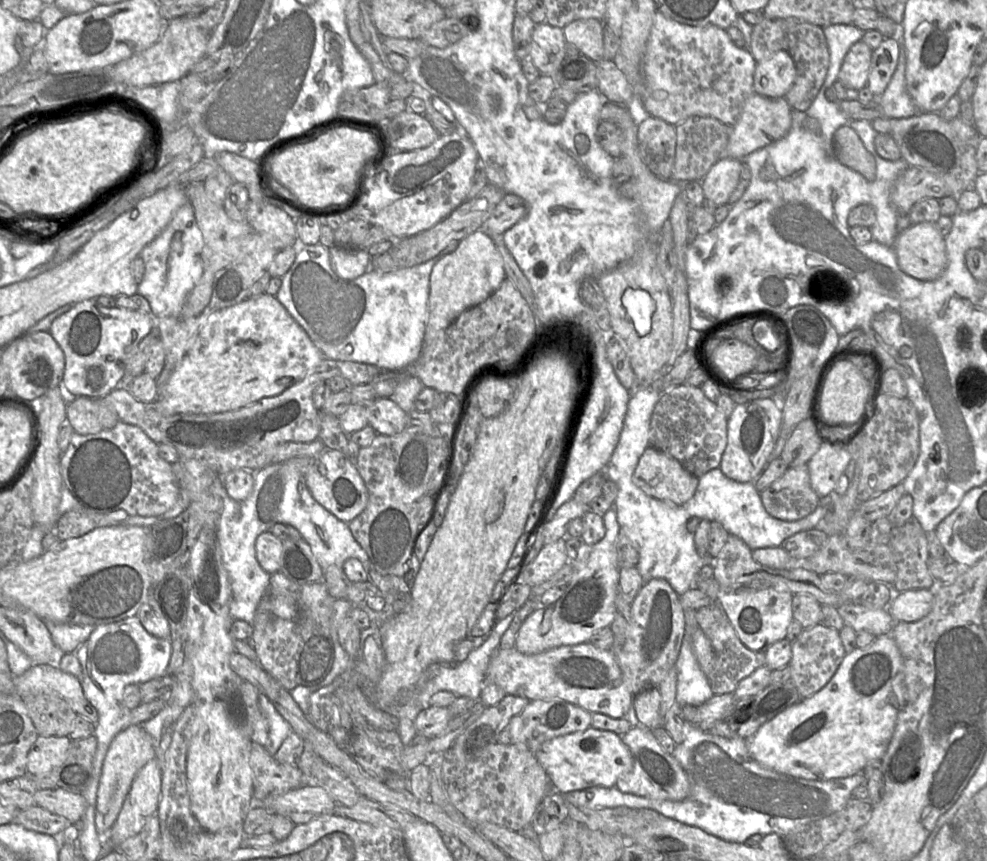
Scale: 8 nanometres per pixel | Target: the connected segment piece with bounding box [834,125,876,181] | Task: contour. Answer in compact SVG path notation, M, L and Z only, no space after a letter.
M844 125L835 131L834 151L841 163L861 173L867 180L875 180L875 160L853 128Z

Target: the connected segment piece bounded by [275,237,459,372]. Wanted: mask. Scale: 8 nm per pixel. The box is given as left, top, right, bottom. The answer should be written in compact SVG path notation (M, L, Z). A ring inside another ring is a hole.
M297 237L292 246L296 252L295 261L281 278L281 287L275 297L306 331L325 359L361 362L381 370L401 372L418 359L423 347L431 271L439 260L455 251L458 244L459 241L452 241L436 257L414 267L389 273L368 270L354 280L345 280L331 267L330 248L321 244L306 245Z

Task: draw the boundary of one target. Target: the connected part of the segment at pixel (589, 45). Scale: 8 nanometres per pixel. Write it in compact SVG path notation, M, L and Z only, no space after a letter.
M577 19L562 28L567 43L575 45L581 54L593 61L605 59L603 22Z

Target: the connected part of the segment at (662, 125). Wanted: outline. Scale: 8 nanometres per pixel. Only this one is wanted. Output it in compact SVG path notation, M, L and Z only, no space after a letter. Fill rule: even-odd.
M644 115L638 120L637 125L638 151L648 169L658 178L670 180L676 149L675 126L652 115Z

